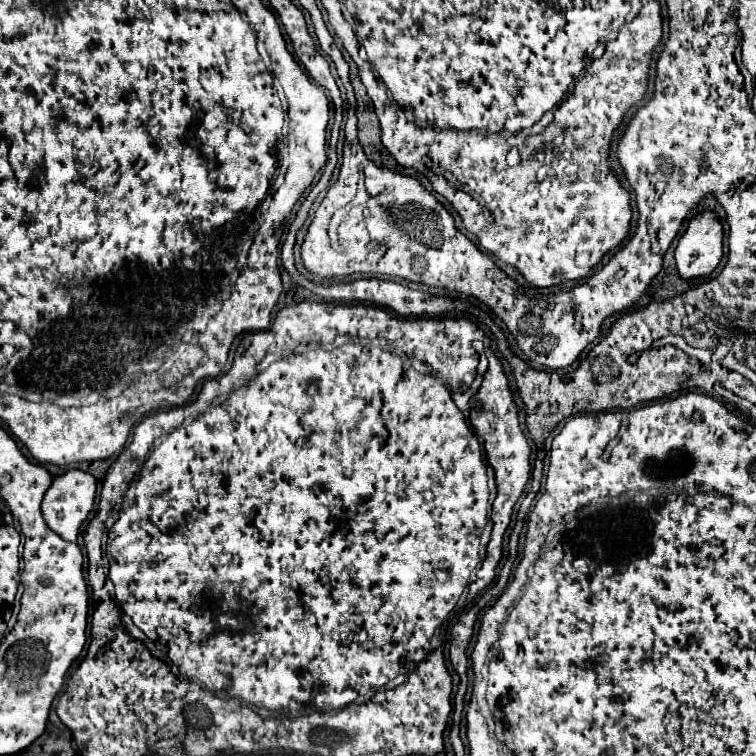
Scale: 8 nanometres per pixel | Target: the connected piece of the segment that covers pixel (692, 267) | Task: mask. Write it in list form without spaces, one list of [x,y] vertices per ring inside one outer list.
[[[711,209],[697,213],[675,249],[677,271],[683,279],[697,279],[709,275],[721,261],[723,225],[719,215]]]

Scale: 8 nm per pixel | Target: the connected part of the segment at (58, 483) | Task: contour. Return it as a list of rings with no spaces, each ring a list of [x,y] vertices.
[[[71,469],[61,477],[55,477],[51,487],[47,489],[45,497],[43,497],[43,517],[45,523],[49,525],[51,531],[55,531],[57,535],[61,535],[65,541],[77,541],[79,531],[83,521],[89,517],[89,513],[93,511],[93,503],[95,503],[95,491],[97,491],[97,481],[91,473],[85,473],[81,469]]]

